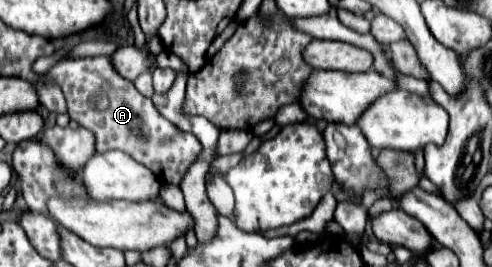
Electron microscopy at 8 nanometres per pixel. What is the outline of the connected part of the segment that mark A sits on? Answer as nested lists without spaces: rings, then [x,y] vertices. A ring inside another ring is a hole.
[[[110,57],[62,59],[44,75],[44,79],[62,89],[68,101],[70,119],[94,133],[98,151],[126,151],[166,183],[178,185],[188,165],[202,151],[200,141],[192,133],[176,129],[156,111],[154,103],[144,97],[130,79],[124,79],[114,71]]]

